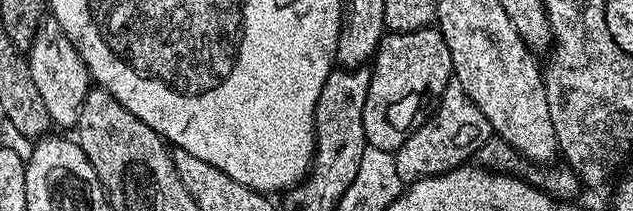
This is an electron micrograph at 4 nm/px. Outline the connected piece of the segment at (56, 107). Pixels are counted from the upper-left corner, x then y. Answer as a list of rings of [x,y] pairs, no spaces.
[[[43,24],[38,28],[38,35],[34,37],[34,41],[28,50],[28,61],[31,68],[33,80],[36,82],[36,88],[40,90],[41,99],[44,100],[44,105],[48,108],[48,116],[51,123],[57,126],[77,127],[78,117],[82,111],[84,100],[92,89],[92,79],[88,68],[84,64],[84,60],[78,55],[78,48],[71,42],[70,38],[62,30],[62,27],[57,24]]]

